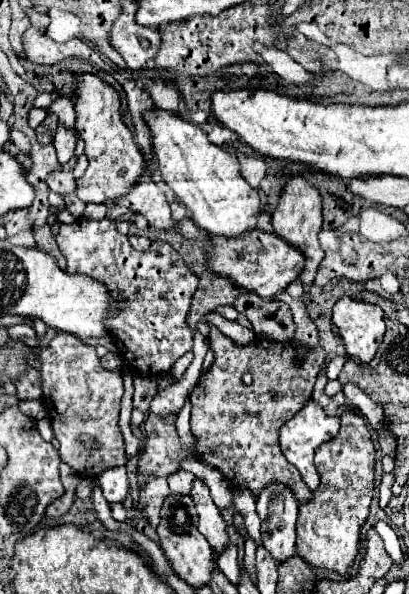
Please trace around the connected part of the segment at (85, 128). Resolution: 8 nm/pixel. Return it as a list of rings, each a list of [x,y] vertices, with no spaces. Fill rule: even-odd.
[[[94,74],[78,78],[76,96],[76,130],[86,144],[88,158],[88,170],[80,180],[76,180],[76,194],[84,202],[110,202],[126,196],[140,182],[146,164],[142,152],[134,144],[132,132],[122,120],[120,96]]]

